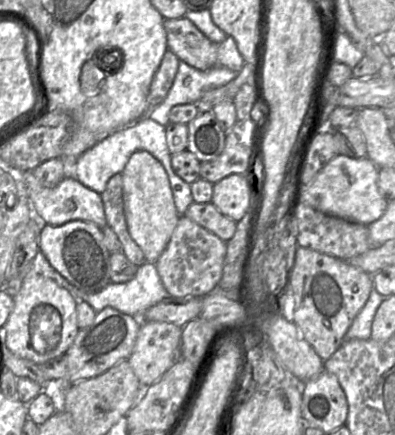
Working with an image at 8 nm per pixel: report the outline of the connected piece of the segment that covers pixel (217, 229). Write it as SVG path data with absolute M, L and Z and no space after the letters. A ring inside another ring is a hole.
M193 202L185 212L185 216L224 242L229 241L236 231L237 222L223 215L212 202Z

